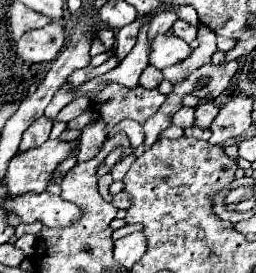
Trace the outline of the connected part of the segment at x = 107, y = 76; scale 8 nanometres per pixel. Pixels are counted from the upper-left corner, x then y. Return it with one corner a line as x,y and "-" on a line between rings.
142,26
140,28
140,34
138,34
136,46
132,48
132,52
117,67
77,88
65,82
59,90
68,91
74,96
83,96
104,81
117,82
128,88
136,88
139,85
140,74
148,66
148,46
146,46
146,40
148,40
146,38
146,26

